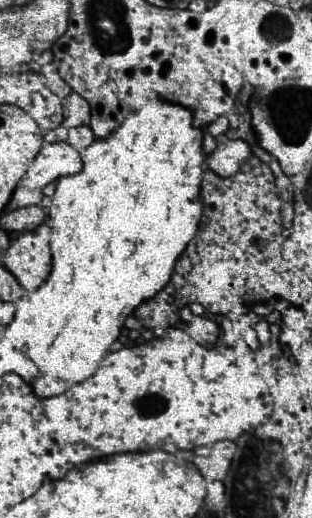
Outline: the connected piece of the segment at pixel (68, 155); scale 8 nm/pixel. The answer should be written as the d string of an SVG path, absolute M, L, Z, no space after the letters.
M68 142L44 144L36 160L26 170L26 176L20 180L20 186L42 190L46 184L56 182L60 176L78 174L78 170L82 170L80 152L74 150Z

